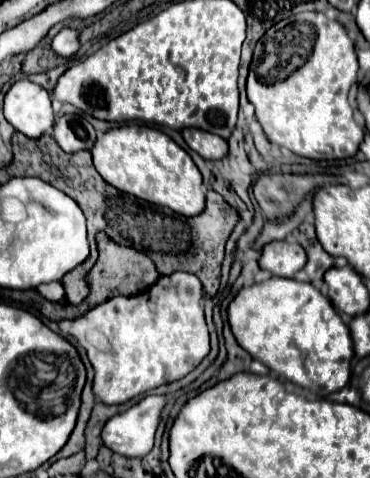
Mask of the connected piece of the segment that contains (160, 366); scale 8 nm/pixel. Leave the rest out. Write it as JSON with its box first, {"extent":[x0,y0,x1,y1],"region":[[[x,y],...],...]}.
{"extent":[59,271,209,405],"region":[[[175,271],[159,277],[145,293],[131,295],[127,299],[113,297],[79,319],[59,321],[61,333],[71,335],[89,357],[95,371],[95,399],[105,405],[119,405],[191,373],[209,353],[209,331],[201,299],[203,285],[199,277]]]}

